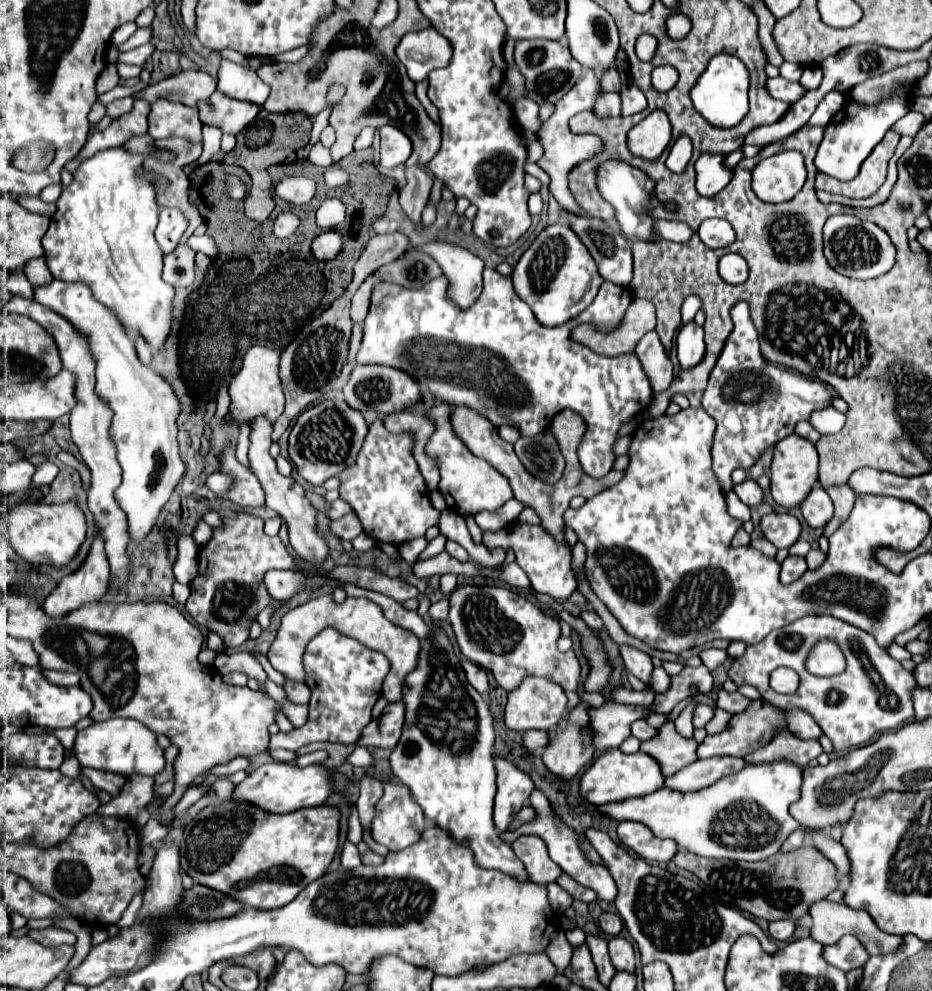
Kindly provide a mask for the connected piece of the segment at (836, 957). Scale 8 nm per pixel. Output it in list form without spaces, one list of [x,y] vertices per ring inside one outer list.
[[[844,935],[838,943],[826,945],[822,955],[824,955],[826,963],[830,963],[832,967],[838,967],[842,971],[858,969],[868,961],[866,951],[862,951],[862,945],[858,943],[858,939],[854,939],[854,935]]]

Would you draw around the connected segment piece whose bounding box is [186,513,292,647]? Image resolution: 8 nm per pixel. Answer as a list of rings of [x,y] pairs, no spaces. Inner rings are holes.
[[[238,513],[232,519],[224,519],[224,529],[214,529],[212,541],[202,547],[198,555],[198,577],[190,583],[190,597],[186,601],[186,611],[202,625],[206,625],[210,631],[218,633],[224,641],[224,647],[238,647],[248,639],[250,625],[254,617],[268,605],[274,603],[276,609],[280,607],[280,601],[274,601],[266,589],[262,587],[262,575],[268,569],[292,569],[292,557],[288,555],[286,547],[282,545],[280,537],[268,537],[264,533],[264,521],[260,517],[252,517],[248,513]]]

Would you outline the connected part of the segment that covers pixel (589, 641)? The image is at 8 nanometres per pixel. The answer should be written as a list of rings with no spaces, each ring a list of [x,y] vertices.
[[[563,609],[559,616],[568,623],[573,630],[578,631],[582,635],[582,647],[584,647],[584,655],[590,661],[590,675],[584,683],[586,691],[602,691],[602,687],[606,685],[608,677],[610,677],[610,663],[606,659],[606,653],[600,645],[600,639],[592,633],[590,627],[586,627],[586,623],[580,617],[574,617],[566,609]]]

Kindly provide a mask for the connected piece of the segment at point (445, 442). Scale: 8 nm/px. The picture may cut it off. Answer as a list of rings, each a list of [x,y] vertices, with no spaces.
[[[440,403],[428,411],[428,415],[434,417],[434,421],[436,421],[436,431],[430,439],[430,443],[426,445],[426,449],[432,457],[438,459],[438,465],[440,465],[442,479],[440,479],[438,489],[444,495],[448,507],[458,511],[460,515],[478,513],[478,511],[496,511],[506,501],[512,499],[510,481],[502,473],[498,473],[494,467],[490,467],[484,459],[474,457],[466,447],[462,447],[460,439],[454,435],[450,421],[448,421],[450,411],[452,411],[452,407],[448,403]]]

